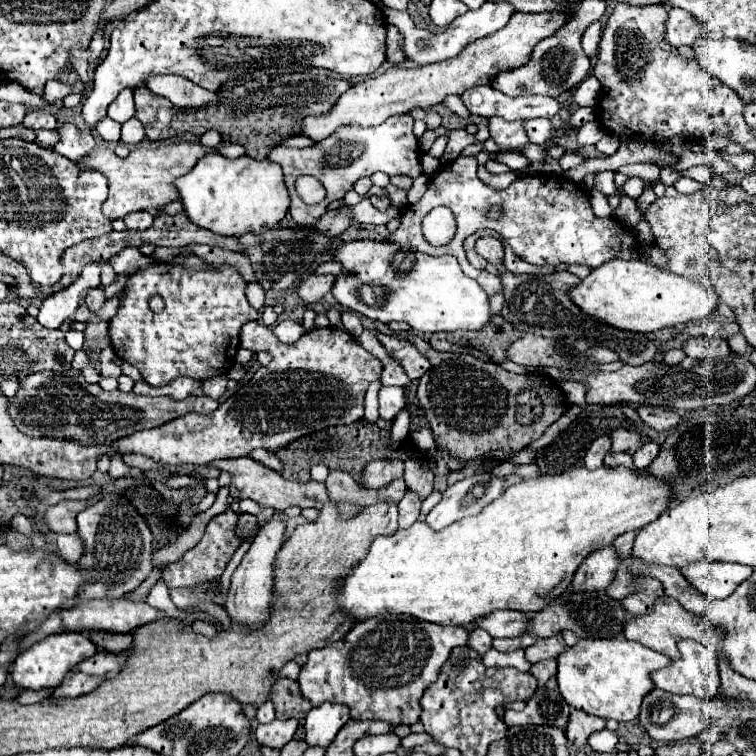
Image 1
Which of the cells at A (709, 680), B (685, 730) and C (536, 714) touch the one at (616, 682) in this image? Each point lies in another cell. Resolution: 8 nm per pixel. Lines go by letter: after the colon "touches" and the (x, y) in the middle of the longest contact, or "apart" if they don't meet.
A: touches (655, 671)
B: touches (643, 701)
C: touches (564, 699)

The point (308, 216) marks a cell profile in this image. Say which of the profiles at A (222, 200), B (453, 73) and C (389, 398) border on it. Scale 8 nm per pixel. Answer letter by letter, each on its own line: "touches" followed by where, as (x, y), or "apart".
A: touches (284, 181)
B: touches (361, 125)
C: apart

